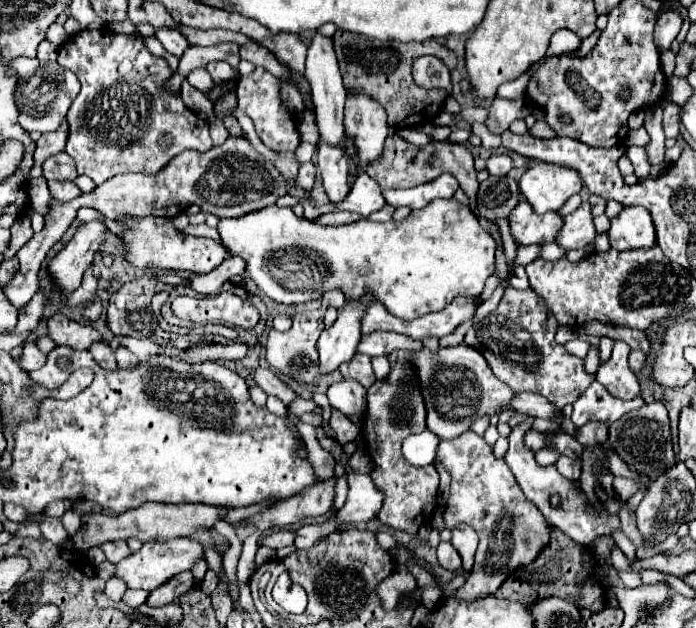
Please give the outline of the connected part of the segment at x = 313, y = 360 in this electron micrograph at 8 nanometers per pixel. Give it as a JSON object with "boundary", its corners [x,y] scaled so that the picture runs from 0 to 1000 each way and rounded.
{"boundary":[[[463,484],[460,494],[448,494],[448,497],[437,497],[437,500],[425,500],[420,506],[420,522],[414,529],[397,529],[388,525],[385,529],[385,548],[382,548],[382,573],[388,576],[391,586],[397,586],[399,592],[422,602],[431,611],[445,611],[445,608],[457,608],[463,602],[460,592],[460,580],[457,580],[457,535],[466,525],[466,494],[474,484]]]}

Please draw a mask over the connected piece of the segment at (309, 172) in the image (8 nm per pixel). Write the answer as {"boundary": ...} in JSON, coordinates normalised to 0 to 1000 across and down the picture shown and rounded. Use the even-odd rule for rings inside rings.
{"boundary":[[[443,258],[443,261],[437,261],[437,264],[431,264],[431,274],[428,274],[428,296],[434,296],[434,299],[448,299],[451,296],[451,264]]]}

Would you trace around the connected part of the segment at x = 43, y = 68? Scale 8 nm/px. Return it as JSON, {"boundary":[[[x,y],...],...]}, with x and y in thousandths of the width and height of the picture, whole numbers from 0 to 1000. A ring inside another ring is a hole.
{"boundary":[[[23,92],[14,102],[17,111],[26,118],[23,134],[23,169],[26,169],[26,197],[34,201],[37,210],[75,210],[83,207],[89,191],[95,188],[98,172],[103,169],[106,156],[115,146],[115,131],[106,115],[95,111],[83,99],[57,99],[55,92]]]}

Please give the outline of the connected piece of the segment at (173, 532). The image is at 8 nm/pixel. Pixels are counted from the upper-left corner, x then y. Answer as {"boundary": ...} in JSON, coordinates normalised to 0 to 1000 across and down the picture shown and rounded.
{"boundary":[[[210,799],[201,809],[184,812],[181,818],[161,822],[161,818],[129,818],[126,825],[118,825],[124,834],[124,847],[109,847],[106,850],[106,866],[112,876],[124,879],[132,869],[158,863],[158,860],[184,860],[184,857],[198,857],[201,863],[210,860],[244,860],[256,854],[276,854],[282,844],[296,844],[307,841],[310,831],[322,828],[325,818],[333,809],[325,806],[302,806],[302,803],[256,803],[256,806],[239,806],[239,803],[224,803],[224,799]]]}

